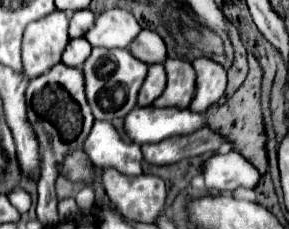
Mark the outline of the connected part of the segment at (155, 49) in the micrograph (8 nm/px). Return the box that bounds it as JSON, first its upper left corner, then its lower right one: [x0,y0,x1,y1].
[129,30,167,64]

